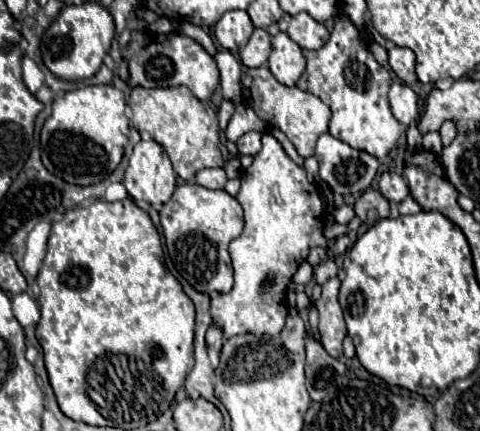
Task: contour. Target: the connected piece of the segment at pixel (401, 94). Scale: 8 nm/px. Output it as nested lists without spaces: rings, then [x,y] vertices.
[[[393,83],[391,85],[389,103],[391,103],[391,109],[393,109],[395,119],[399,123],[403,123],[403,125],[409,125],[411,121],[415,121],[419,117],[419,111],[417,111],[417,95],[405,83]]]

